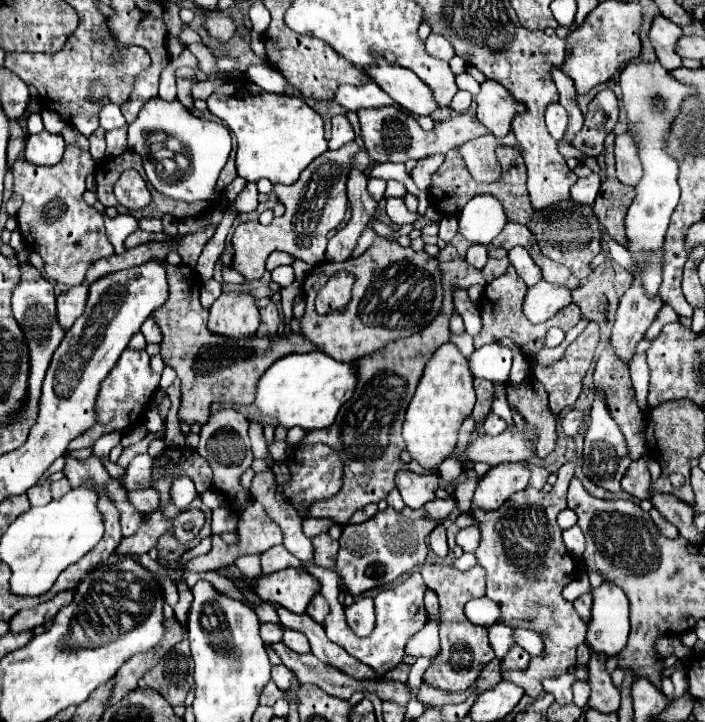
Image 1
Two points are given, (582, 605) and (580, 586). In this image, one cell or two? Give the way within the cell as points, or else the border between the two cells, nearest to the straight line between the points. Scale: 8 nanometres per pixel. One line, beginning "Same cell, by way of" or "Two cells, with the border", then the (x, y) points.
Two cells, with the border (573, 602), (574, 600), (576, 600), (576, 598), (579, 598), (584, 594), (593, 595)

